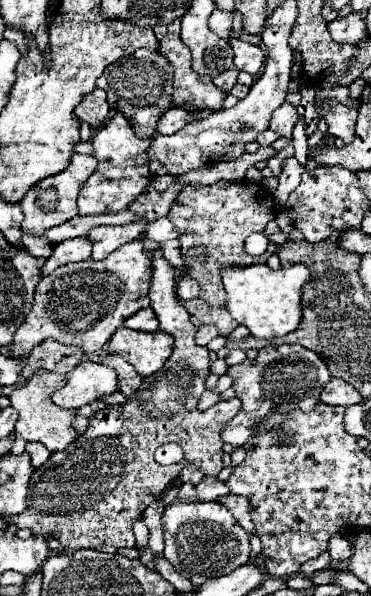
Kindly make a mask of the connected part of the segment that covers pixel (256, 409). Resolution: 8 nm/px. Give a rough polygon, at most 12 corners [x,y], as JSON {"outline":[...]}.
{"outline":[[302,345],[228,367],[242,401],[222,429],[242,447],[272,411],[314,409],[330,381]]}

